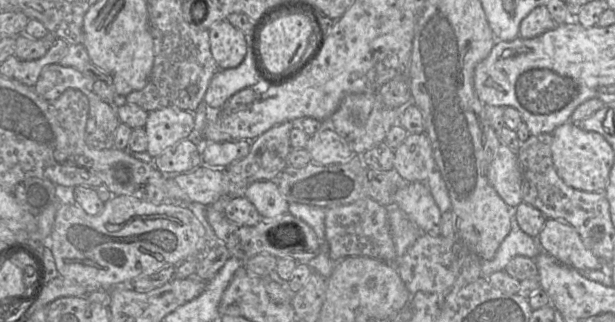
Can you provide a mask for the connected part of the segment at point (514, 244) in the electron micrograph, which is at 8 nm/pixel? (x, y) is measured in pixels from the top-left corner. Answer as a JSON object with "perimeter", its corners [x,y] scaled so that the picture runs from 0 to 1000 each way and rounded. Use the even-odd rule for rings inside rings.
{"perimeter":[[[831,646],[831,714],[811,764],[802,804],[784,814],[784,857],[816,842],[831,804],[841,795],[870,804],[880,783],[873,742],[854,727],[836,677],[836,649]]]}

